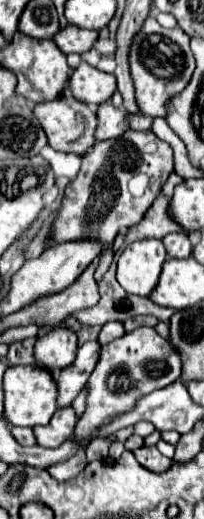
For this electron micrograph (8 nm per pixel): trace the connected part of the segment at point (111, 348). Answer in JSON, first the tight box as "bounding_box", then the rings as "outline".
{"bounding_box":[47,328,181,482],"outline":[[[137,328],[113,342],[105,344],[101,348],[101,358],[99,358],[93,374],[89,376],[87,408],[85,408],[83,416],[77,420],[75,434],[73,434],[75,442],[79,442],[79,454],[71,456],[67,462],[57,462],[55,466],[49,466],[47,472],[59,482],[67,482],[67,480],[75,478],[87,464],[85,448],[87,448],[91,434],[95,434],[95,430],[99,430],[99,426],[107,426],[107,422],[111,422],[111,418],[117,418],[119,414],[131,410],[131,406],[135,406],[135,402],[139,398],[143,398],[145,394],[151,394],[153,390],[169,386],[179,376],[181,376],[179,354],[165,338],[161,338],[155,332],[155,328]]]}

